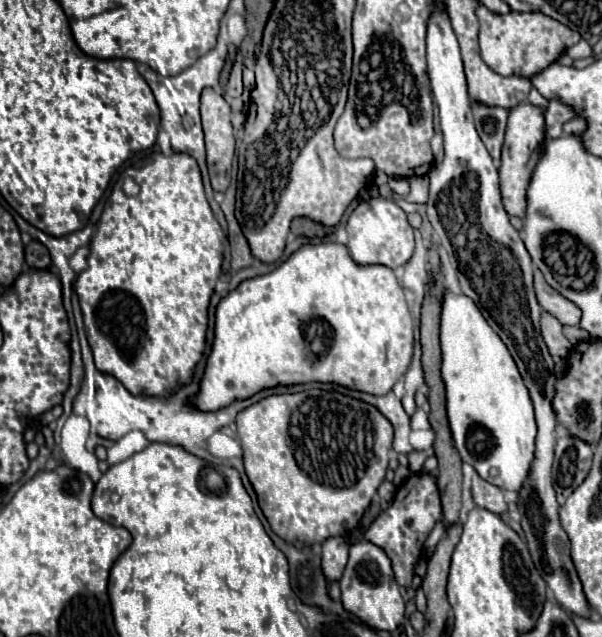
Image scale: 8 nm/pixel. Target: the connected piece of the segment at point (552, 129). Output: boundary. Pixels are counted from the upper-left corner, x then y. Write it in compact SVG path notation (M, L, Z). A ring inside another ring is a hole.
M551 101L549 103L549 109L547 109L547 113L545 113L545 123L547 123L547 137L549 139L557 139L561 133L563 133L563 123L567 121L567 119L573 119L575 115L573 115L573 111L567 107L567 105L563 105L563 103L559 103L559 101Z

